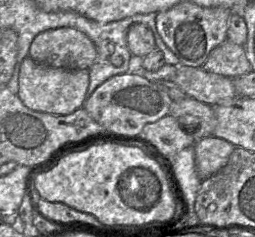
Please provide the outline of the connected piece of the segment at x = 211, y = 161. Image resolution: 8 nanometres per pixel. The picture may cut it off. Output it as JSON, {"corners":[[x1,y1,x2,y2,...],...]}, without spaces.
{"corners":[[213,135,196,141,193,146,195,167,201,180,205,180,221,170,235,149,230,142]]}

